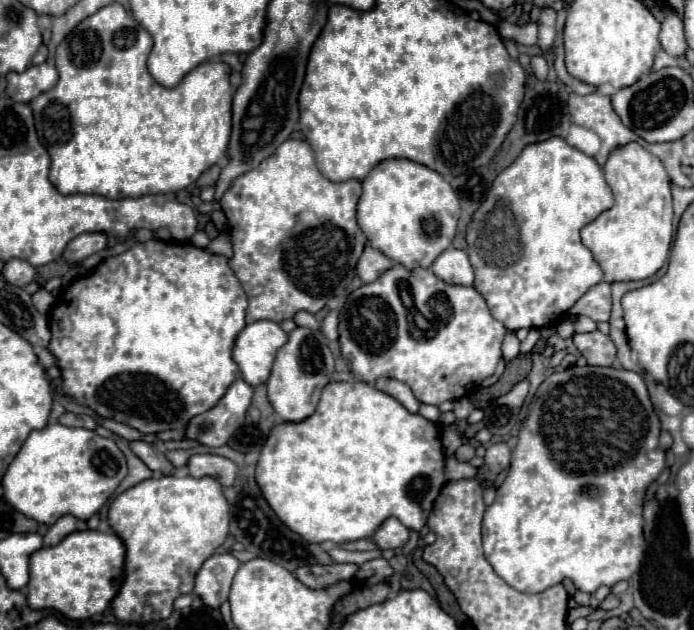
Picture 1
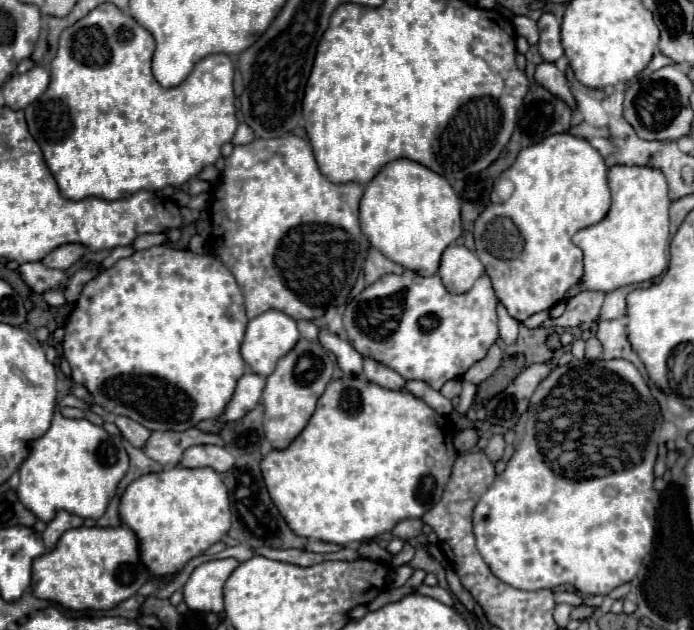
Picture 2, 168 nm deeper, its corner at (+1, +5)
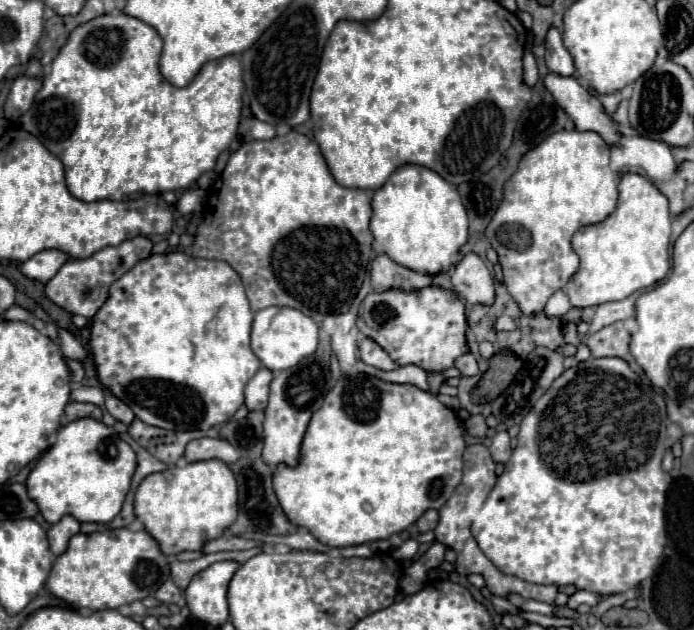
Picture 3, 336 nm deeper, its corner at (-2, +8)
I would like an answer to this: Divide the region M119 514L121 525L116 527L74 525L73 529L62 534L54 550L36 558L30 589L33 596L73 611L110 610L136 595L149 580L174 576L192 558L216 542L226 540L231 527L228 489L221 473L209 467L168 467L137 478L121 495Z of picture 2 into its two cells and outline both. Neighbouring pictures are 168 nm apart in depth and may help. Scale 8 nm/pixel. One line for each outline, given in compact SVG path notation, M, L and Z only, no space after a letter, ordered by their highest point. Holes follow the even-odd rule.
M168 467L161 472L150 473L126 487L119 505L121 525L128 526L140 541L140 558L154 578L168 579L192 558L208 550L216 542L226 540L231 527L231 503L228 489L221 473L209 467L183 468Z
M80 524L64 532L54 550L34 560L30 591L65 609L107 611L136 595L153 578L140 558L138 536L128 526L87 528Z

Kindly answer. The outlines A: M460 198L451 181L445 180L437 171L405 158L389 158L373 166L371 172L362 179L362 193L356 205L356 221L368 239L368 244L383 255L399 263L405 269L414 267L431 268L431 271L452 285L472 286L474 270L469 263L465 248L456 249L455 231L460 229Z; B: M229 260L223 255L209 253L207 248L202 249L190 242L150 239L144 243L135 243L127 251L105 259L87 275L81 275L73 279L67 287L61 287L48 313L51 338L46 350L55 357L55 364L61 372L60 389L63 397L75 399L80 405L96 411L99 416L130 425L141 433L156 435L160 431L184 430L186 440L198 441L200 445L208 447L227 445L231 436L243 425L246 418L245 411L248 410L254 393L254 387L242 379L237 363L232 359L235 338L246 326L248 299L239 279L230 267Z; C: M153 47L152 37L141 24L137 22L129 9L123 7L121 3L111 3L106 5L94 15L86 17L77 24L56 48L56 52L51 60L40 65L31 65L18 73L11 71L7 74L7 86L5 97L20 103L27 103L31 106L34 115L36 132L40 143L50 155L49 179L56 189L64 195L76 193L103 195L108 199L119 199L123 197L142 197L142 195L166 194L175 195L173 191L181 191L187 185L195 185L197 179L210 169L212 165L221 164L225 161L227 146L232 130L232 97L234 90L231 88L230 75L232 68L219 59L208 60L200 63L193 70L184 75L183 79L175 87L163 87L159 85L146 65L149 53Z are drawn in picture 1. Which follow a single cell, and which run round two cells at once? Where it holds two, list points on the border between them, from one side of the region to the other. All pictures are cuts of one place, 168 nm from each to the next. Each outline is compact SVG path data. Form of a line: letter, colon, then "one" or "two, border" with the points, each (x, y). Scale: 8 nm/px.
A: two, border (454, 244), (447, 248), (430, 267)
B: two, border (239, 375), (212, 406), (195, 414), (184, 429)
C: two, border (52, 60), (57, 71), (56, 82), (47, 90), (37, 94), (29, 103)

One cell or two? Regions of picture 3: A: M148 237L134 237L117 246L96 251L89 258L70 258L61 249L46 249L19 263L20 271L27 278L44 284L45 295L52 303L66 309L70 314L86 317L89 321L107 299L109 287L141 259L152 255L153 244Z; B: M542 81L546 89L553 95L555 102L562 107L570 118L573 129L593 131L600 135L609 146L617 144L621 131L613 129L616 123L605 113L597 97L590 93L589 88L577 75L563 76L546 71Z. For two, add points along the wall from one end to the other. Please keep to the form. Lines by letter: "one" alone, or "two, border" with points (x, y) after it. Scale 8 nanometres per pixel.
A: two, border (69, 257), (53, 276), (43, 283)
B: one

